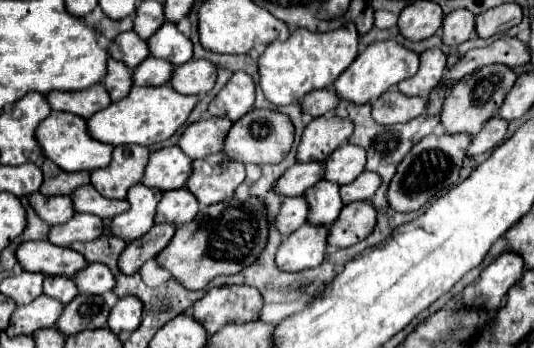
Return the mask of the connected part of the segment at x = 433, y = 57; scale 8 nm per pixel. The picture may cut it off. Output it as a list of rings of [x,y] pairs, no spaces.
[[[439,48],[425,50],[421,54],[421,66],[419,72],[413,78],[407,78],[399,82],[399,90],[407,96],[427,96],[447,72],[447,56]]]

